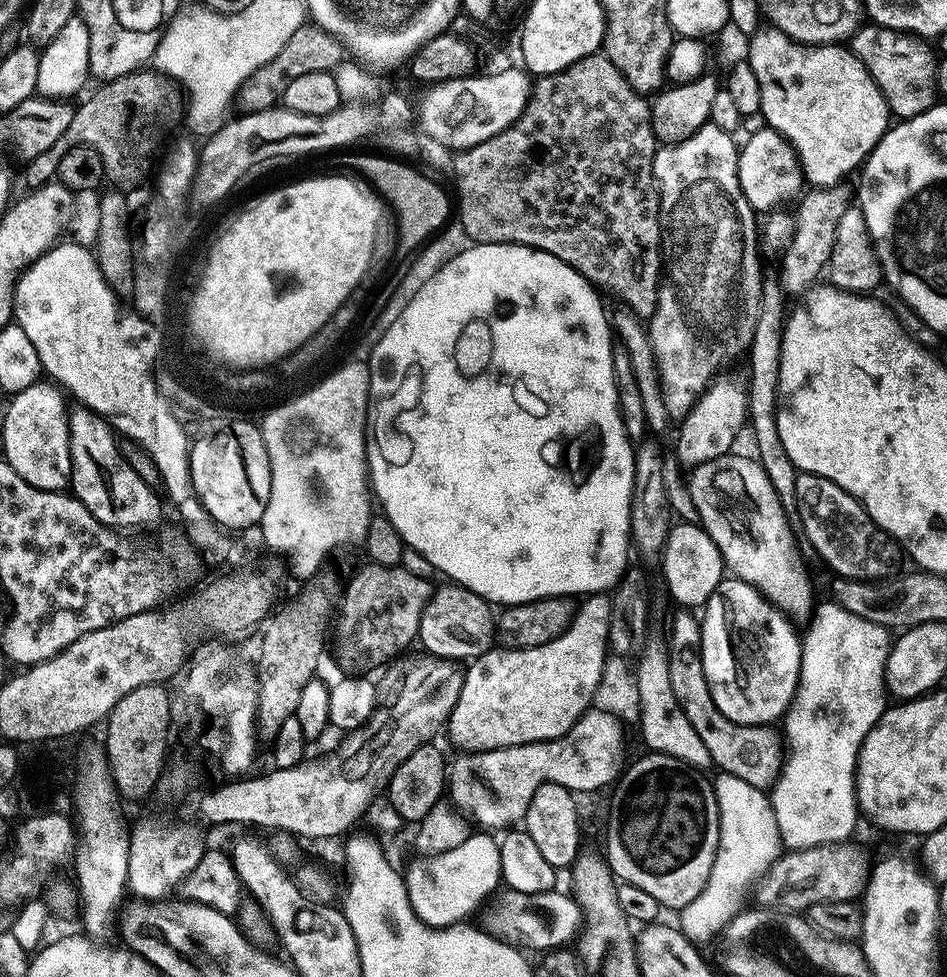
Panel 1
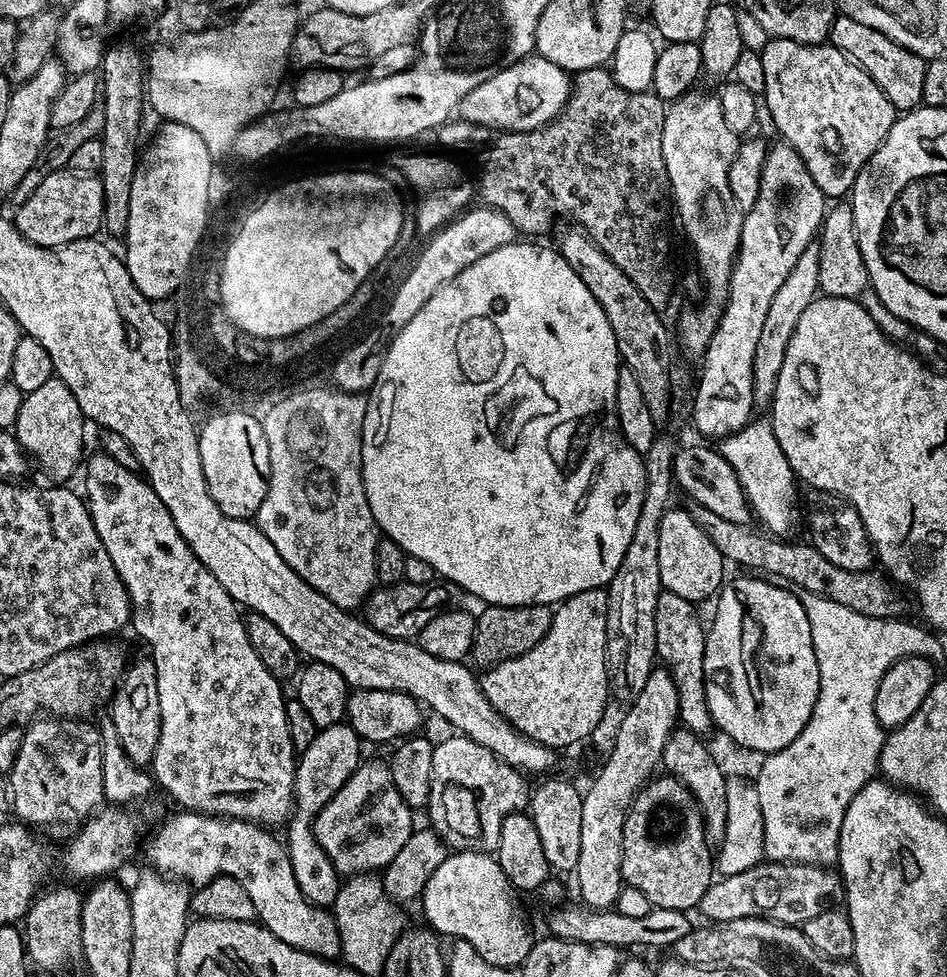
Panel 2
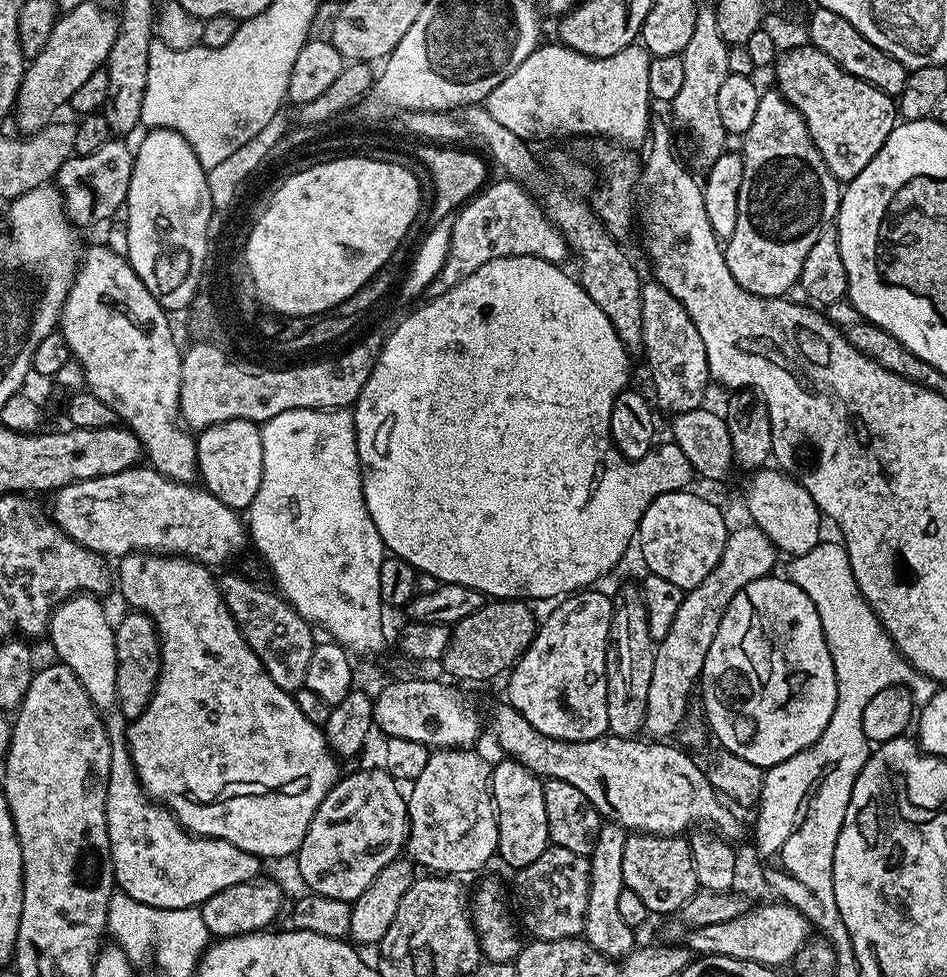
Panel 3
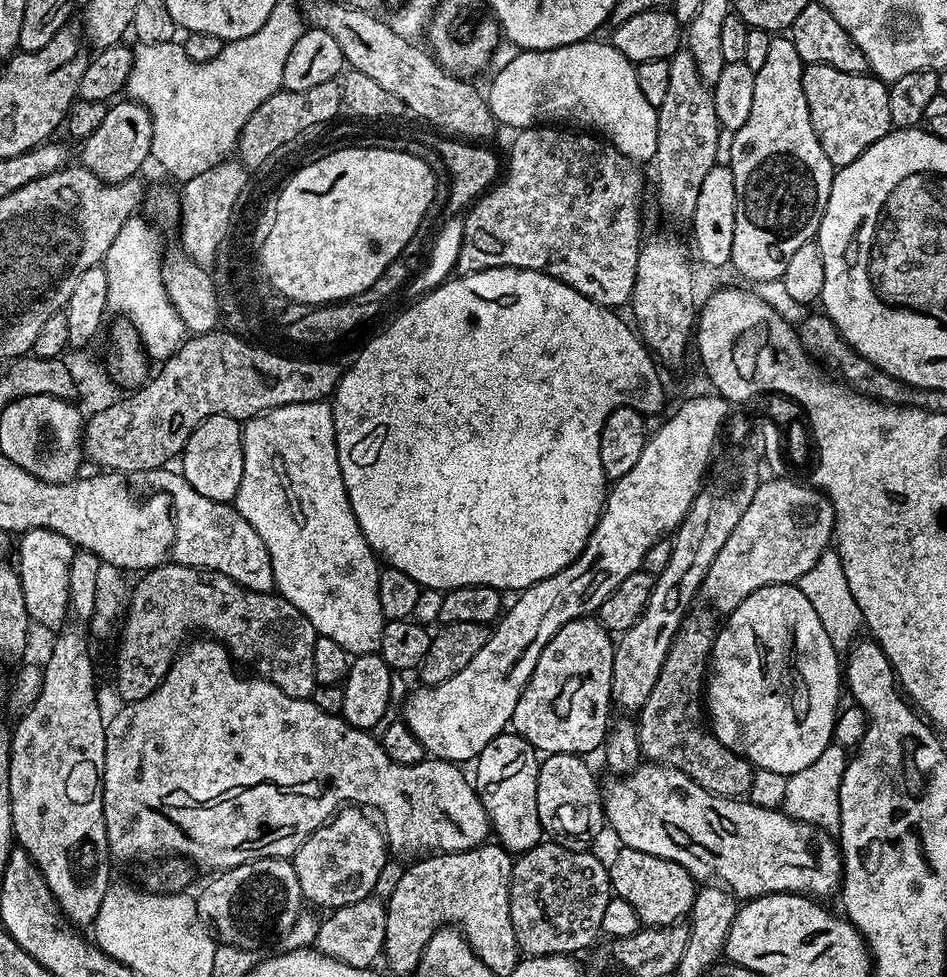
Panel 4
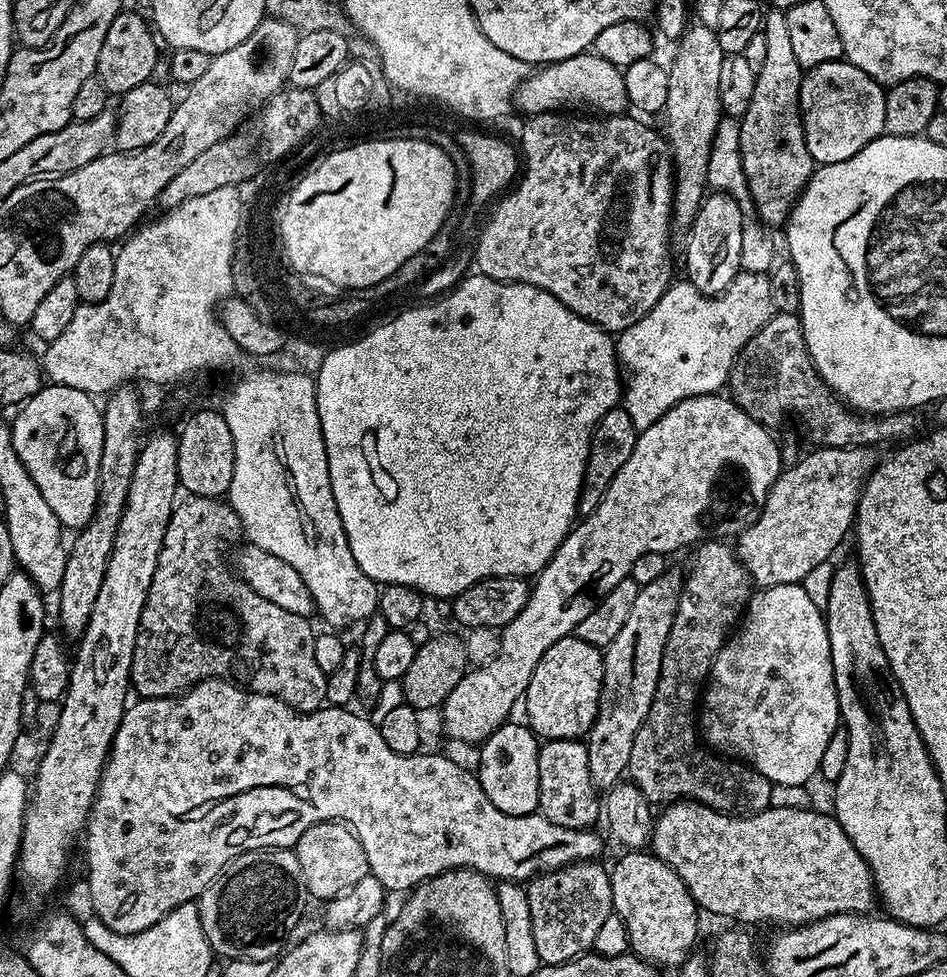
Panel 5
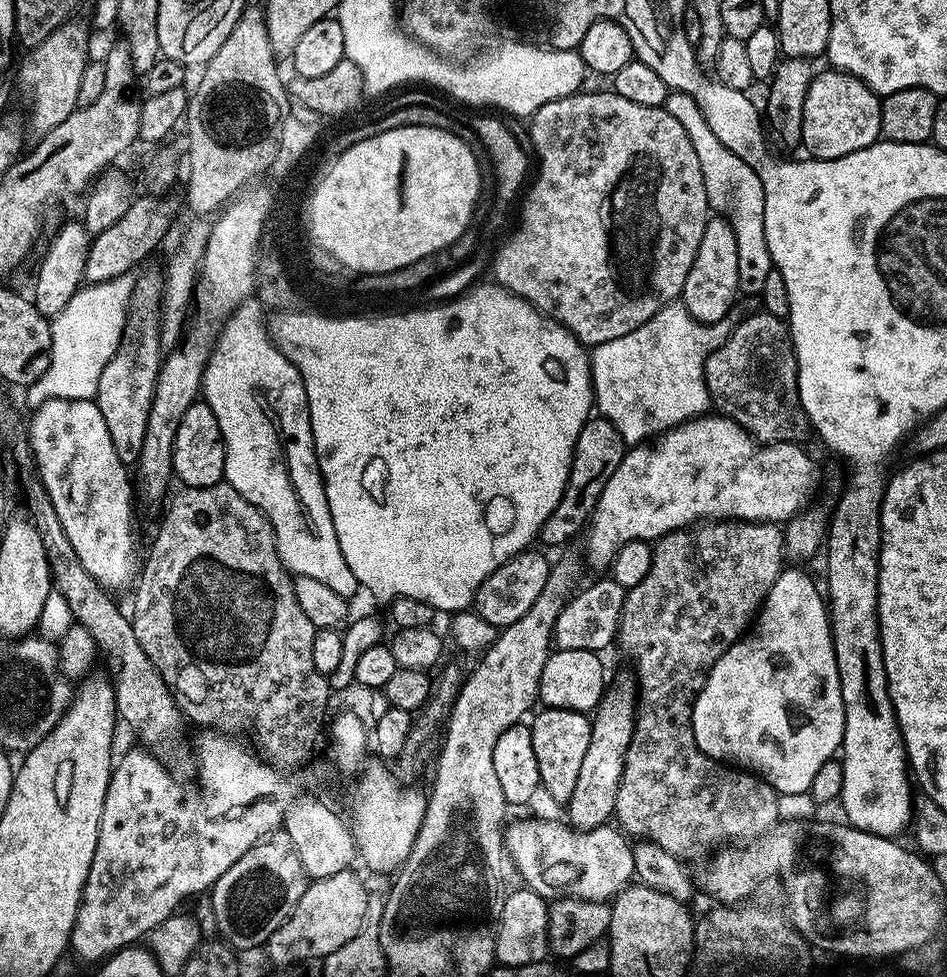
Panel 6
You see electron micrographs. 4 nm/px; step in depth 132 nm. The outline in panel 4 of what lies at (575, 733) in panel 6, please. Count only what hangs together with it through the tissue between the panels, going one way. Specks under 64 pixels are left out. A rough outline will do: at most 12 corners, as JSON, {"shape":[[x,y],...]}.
{"shape":[[583,755],[540,760],[541,829],[587,852],[605,831],[602,788]]}

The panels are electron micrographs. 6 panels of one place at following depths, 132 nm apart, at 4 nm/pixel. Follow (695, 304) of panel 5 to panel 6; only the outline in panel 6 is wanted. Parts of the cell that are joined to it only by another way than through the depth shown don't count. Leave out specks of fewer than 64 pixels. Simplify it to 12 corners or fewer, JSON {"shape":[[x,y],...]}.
{"shape":[[673,302],[591,349],[595,411],[625,445],[709,411],[734,327]]}

